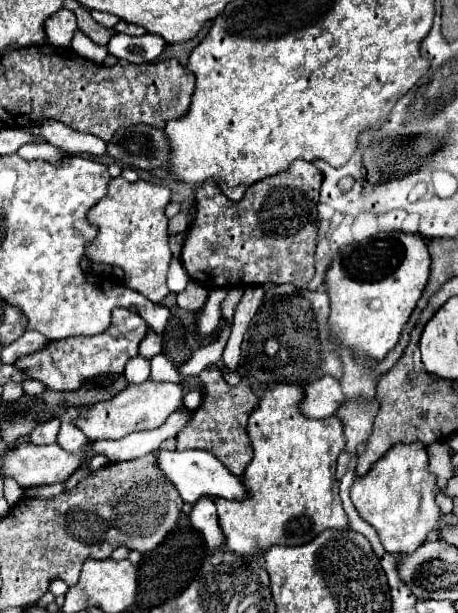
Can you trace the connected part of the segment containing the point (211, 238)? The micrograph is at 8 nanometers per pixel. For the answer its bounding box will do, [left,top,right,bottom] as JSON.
[182,162,322,288]

